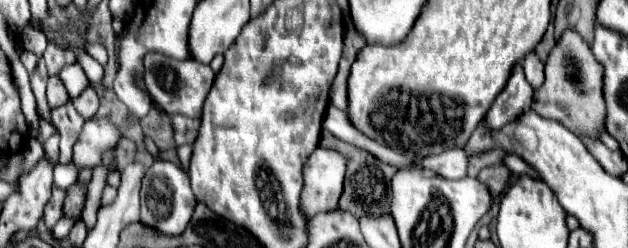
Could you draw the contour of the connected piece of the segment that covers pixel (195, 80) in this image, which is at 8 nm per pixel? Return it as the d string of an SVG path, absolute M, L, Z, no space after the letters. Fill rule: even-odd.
M148 52L144 56L144 80L152 98L170 114L182 114L188 118L200 118L206 94L212 88L214 72L210 66L196 60L174 60L158 52Z

